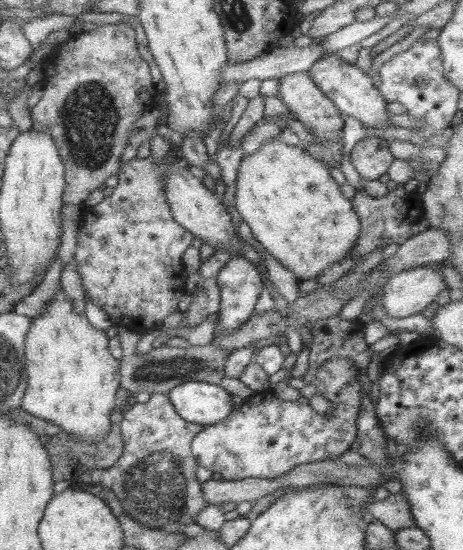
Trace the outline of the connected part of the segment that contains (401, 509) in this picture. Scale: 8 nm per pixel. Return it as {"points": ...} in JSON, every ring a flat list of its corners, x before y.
{"points":[[390,494,384,500,371,499,365,507,366,513,388,529,396,532,402,528,416,527,410,505,405,494]]}

